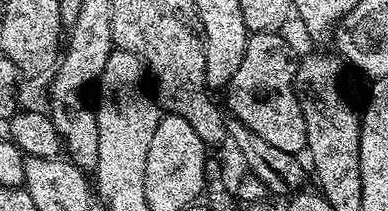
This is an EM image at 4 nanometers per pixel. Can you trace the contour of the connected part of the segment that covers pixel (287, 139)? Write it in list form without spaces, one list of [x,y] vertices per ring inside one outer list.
[[[275,32],[247,37],[244,60],[240,60],[240,68],[236,68],[236,76],[232,76],[224,94],[225,105],[228,110],[230,105],[229,113],[237,121],[256,132],[256,136],[268,140],[268,144],[289,154],[301,155],[306,150],[306,129],[304,112],[294,91],[296,58],[290,55],[290,46],[282,36]]]

